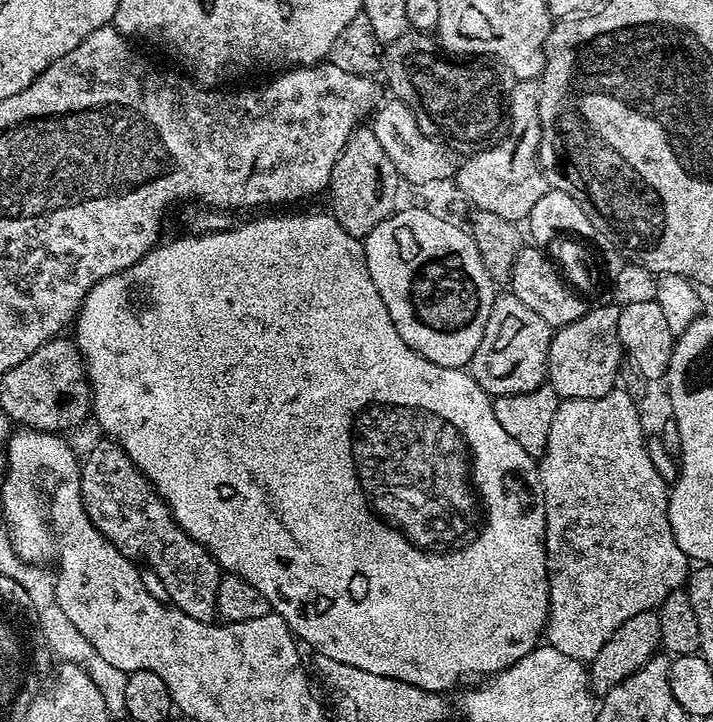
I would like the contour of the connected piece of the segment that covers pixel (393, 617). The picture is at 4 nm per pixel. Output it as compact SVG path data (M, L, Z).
M296 212L296 213L294 213L294 214L293 214L293 216L264 216L264 215L268 215L268 214L260 214L260 215L257 215L257 216L260 216L260 217L258 217L258 218L257 218L257 220L248 220L248 221L246 221L246 222L245 222L245 224L240 224L240 225L238 225L238 226L237 226L237 228L235 228L235 226L229 226L229 227L227 227L227 228L224 228L224 229L223 229L223 230L222 230L222 231L221 231L221 232L202 232L202 233L199 233L199 234L191 234L191 235L192 235L192 236L180 236L180 237L178 237L178 238L177 238L177 240L172 240L172 241L170 241L170 242L169 242L169 244L164 244L164 243L165 243L165 242L160 242L160 243L157 243L157 245L156 245L156 247L154 247L154 248L152 248L152 249L151 249L151 250L149 250L149 251L148 251L148 253L146 253L146 254L145 254L145 255L144 255L144 257L143 257L143 258L141 258L141 260L139 260L139 261L138 261L138 262L134 262L134 266L130 266L130 267L129 267L129 268L127 268L127 269L126 269L126 270L122 270L122 271L121 271L121 272L116 272L116 273L114 273L114 274L113 274L113 275L112 275L112 276L106 276L106 277L104 277L104 278L102 278L102 279L101 279L101 280L100 280L100 282L99 282L99 284L95 284L95 285L94 285L94 286L93 286L93 288L91 288L91 290L90 290L90 291L89 291L89 292L88 292L88 293L87 293L87 294L86 294L86 298L85 298L85 299L84 299L84 305L82 305L82 306L81 306L81 307L80 307L80 313L79 313L79 314L77 314L77 315L76 315L76 319L75 319L75 321L74 321L74 329L75 329L75 328L76 328L76 336L75 336L75 335L74 335L74 343L75 343L75 346L76 346L76 348L77 348L77 350L78 350L78 351L80 351L80 356L81 356L81 357L82 357L82 359L84 359L84 371L85 371L85 373L86 373L86 375L87 375L87 377L88 377L88 384L89 384L89 386L91 386L91 388L92 388L92 416L93 416L93 417L94 417L94 420L97 420L97 422L98 422L98 423L100 423L100 428L101 428L101 430L102 430L102 431L104 431L104 432L101 432L101 433L103 433L103 435L104 435L104 436L105 436L105 437L107 437L107 439L109 439L109 440L115 440L115 441L116 441L116 443L118 443L118 444L120 444L120 445L121 445L121 446L122 446L122 450L126 450L126 454L127 454L127 455L128 455L128 456L129 456L129 457L130 457L130 458L131 458L131 460L132 460L132 461L133 461L133 462L134 462L134 466L138 466L138 470L139 470L139 471L140 471L140 472L141 472L141 474L142 474L142 475L143 475L143 476L144 476L144 477L146 477L146 479L147 479L147 480L149 480L149 482L151 482L151 484L153 484L153 486L154 486L154 487L156 487L156 493L158 493L158 495L159 495L159 496L161 496L161 497L162 497L162 499L163 499L163 500L164 500L164 501L165 501L165 502L167 502L167 503L168 503L168 509L169 509L169 510L170 510L170 511L172 511L172 517L173 517L173 518L174 518L174 519L175 519L175 520L176 520L176 521L177 521L177 522L178 522L178 526L182 526L182 530L186 530L186 534L190 534L190 538L194 538L194 542L198 542L198 543L199 543L199 544L200 544L200 545L201 545L201 546L202 546L202 547L203 547L203 548L205 548L205 549L206 549L206 551L208 551L208 553L209 553L209 554L211 554L211 556L213 556L213 558L214 558L214 559L216 559L216 560L217 560L217 561L218 561L218 563L219 563L219 564L220 564L220 566L221 566L221 569L223 569L223 571L224 571L224 572L225 572L225 573L228 573L228 574L231 574L231 575L233 575L233 576L241 576L241 577L242 577L242 578L243 578L243 579L244 579L244 580L245 580L245 581L246 581L246 582L248 582L248 583L249 583L249 584L250 584L250 586L254 586L254 588L255 588L255 589L256 589L256 590L258 590L258 592L259 592L259 593L260 593L260 594L262 594L262 596L263 596L263 598L266 598L266 601L267 601L267 602L269 602L269 606L270 606L270 608L271 608L271 611L273 611L273 612L275 612L275 613L276 613L276 615L278 615L278 616L280 616L280 617L282 617L282 619L283 619L283 620L284 620L284 621L285 621L285 622L287 622L287 623L288 623L288 629L290 629L290 631L292 631L292 634L293 634L293 636L295 636L295 637L296 637L296 639L297 639L297 641L300 641L300 642L303 642L303 643L304 643L304 644L305 644L305 645L307 645L307 644L306 644L306 643L308 643L308 644L309 644L309 646L310 646L310 647L312 647L312 648L313 648L313 650L314 650L314 651L313 651L313 653L316 653L316 654L319 654L319 655L322 655L322 656L325 656L325 657L326 657L326 658L334 658L334 662L346 662L346 666L358 666L358 670L367 670L367 672L369 672L369 673L370 673L370 674L382 674L382 675L383 675L383 676L385 676L385 677L386 677L386 678L398 678L398 682L410 682L410 683L411 683L411 684L413 684L413 685L414 685L414 686L418 686L418 687L419 687L419 688L421 688L421 689L422 689L422 690L426 690L426 691L427 691L427 692L438 692L438 693L441 693L441 694L448 694L448 691L450 691L450 690L451 690L451 688L452 688L452 687L454 687L454 686L455 686L455 684L456 684L456 683L458 683L458 682L459 682L459 680L464 680L464 679L466 679L466 678L467 678L467 676L476 676L476 677L475 677L475 678L487 678L487 677L490 677L490 676L492 676L492 675L493 675L493 674L495 674L495 673L496 673L496 672L501 672L501 671L502 671L502 670L506 670L506 669L507 669L507 668L509 668L509 667L510 667L510 666L514 666L514 662L518 662L518 658L526 658L526 654L530 654L530 653L531 653L531 652L533 652L533 650L535 650L535 649L536 649L536 647L537 647L537 646L538 646L538 645L539 645L539 644L540 644L540 643L541 643L541 640L542 640L542 637L543 637L543 636L544 636L544 635L545 635L545 632L546 632L546 625L547 625L547 622L548 622L548 567L547 567L547 566L546 566L546 546L545 546L545 545L544 545L544 539L545 539L545 538L546 538L546 502L545 502L545 501L544 501L544 491L543 491L543 490L542 490L542 482L541 482L541 481L540 481L540 469L539 469L539 467L538 467L538 464L537 464L537 461L536 461L536 460L535 460L535 459L534 459L534 457L532 457L532 456L531 456L531 455L530 455L530 454L526 454L526 450L522 450L522 446L518 446L518 442L514 442L514 438L510 438L510 434L506 434L506 430L502 430L502 425L500 425L500 423L499 423L499 422L498 422L498 418L494 418L494 406L493 406L493 405L492 405L492 402L493 402L493 397L491 397L491 396L489 396L489 395L488 395L488 393L486 393L486 392L484 392L484 391L483 391L483 390L482 390L482 386L478 386L478 382L474 382L474 378L473 378L473 377L472 377L472 376L471 376L471 374L469 374L469 373L468 373L468 372L467 372L467 371L465 371L465 369L464 369L464 368L443 368L443 367L442 367L442 366L438 366L438 365L437 365L437 364L435 364L435 363L434 363L434 362L430 362L430 361L429 361L429 360L428 360L428 359L427 359L427 358L426 358L426 357L424 357L424 356L423 356L423 355L422 355L422 354L418 354L418 353L417 353L417 352L416 352L416 351L415 351L415 350L413 350L413 348L411 348L411 347L410 347L410 345L408 345L408 343L406 343L406 342L405 342L405 340L404 340L404 339L403 339L403 338L402 338L402 337L400 337L400 335L399 335L399 334L398 334L398 330L397 330L397 329L396 329L396 327L395 327L395 326L394 326L394 322L393 322L393 321L392 321L392 319L391 319L391 318L390 318L390 310L386 310L386 302L382 302L382 294L378 294L378 286L374 286L374 278L370 278L370 270L369 270L369 269L368 269L368 267L367 267L367 266L366 266L366 254L365 254L365 253L364 253L364 246L363 246L363 243L361 243L361 241L360 241L360 240L359 240L359 239L357 239L357 237L354 237L354 236L351 236L351 235L350 235L350 234L346 234L346 230L342 230L342 229L341 229L341 228L340 228L340 227L339 227L339 226L338 226L338 222L337 222L337 221L336 221L336 219L334 219L334 217L333 217L333 216L331 216L331 215L330 215L330 214L325 214L325 213L324 213L324 216L323 216L323 214L322 214L322 213L320 213L320 212Z

